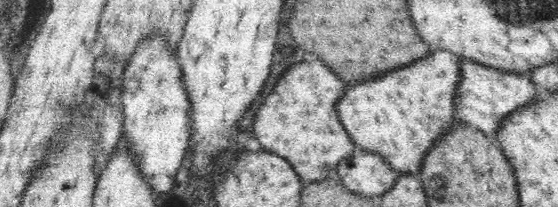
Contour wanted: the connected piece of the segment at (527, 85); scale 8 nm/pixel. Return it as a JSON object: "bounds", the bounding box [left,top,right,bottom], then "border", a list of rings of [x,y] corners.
{"bounds":[453,59,538,136],"border":[[[460,59],[460,82],[458,82],[458,88],[455,88],[453,100],[456,117],[462,123],[469,124],[484,134],[495,136],[506,116],[516,109],[525,107],[538,97],[530,72],[524,74],[501,72],[472,60]]]}

